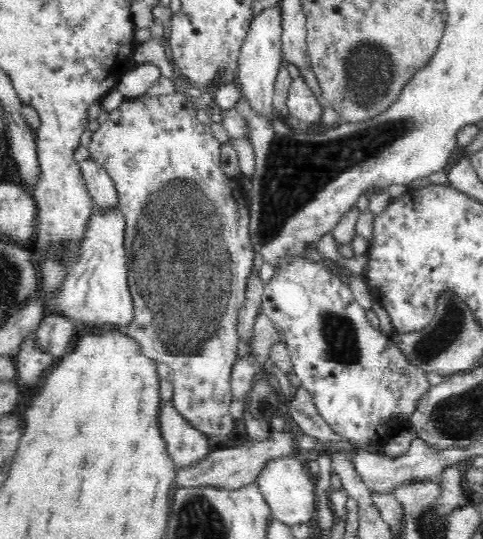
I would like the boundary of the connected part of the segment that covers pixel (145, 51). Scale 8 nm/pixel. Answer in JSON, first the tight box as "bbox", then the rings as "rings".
{"bbox":[132,20,178,91],"rings":[[[154,20],[149,30],[150,39],[143,43],[137,43],[132,59],[136,64],[152,63],[152,65],[156,65],[160,69],[162,76],[169,78],[174,84],[176,91],[178,77],[172,71],[170,64],[168,64],[166,51],[164,50],[164,45],[162,45],[164,30],[165,26],[161,22]]]}

